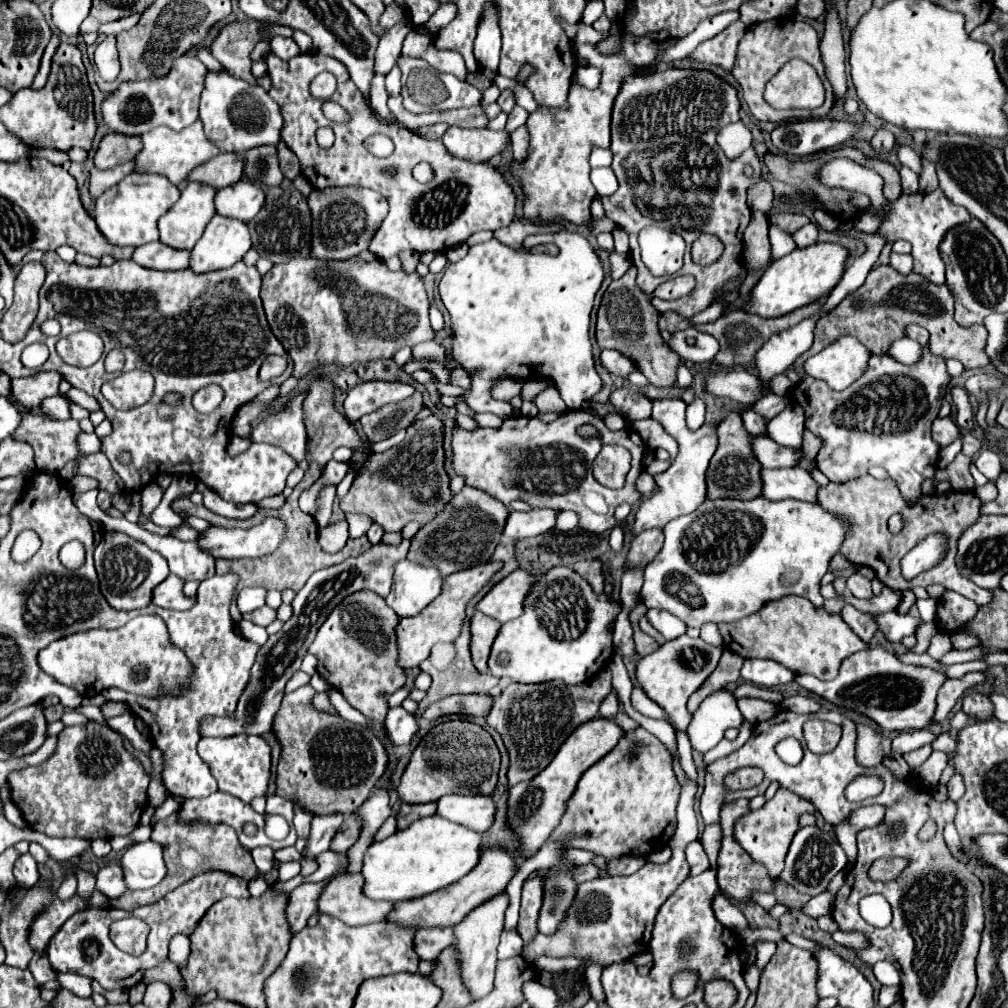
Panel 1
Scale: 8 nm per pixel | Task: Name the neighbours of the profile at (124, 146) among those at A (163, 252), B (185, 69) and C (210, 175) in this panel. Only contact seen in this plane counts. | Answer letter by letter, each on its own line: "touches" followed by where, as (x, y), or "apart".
A: apart
B: touches (125, 134)
C: apart

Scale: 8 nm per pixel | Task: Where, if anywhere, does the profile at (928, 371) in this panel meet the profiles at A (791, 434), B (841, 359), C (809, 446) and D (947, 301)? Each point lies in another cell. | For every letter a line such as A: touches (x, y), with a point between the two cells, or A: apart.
A: touches (803, 411)
B: touches (832, 387)
C: touches (817, 437)
D: touches (928, 339)

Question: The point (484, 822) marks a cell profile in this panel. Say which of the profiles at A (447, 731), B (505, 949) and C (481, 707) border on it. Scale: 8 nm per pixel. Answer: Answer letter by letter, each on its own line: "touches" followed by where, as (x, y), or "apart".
A: touches (464, 794)
B: apart
C: apart

